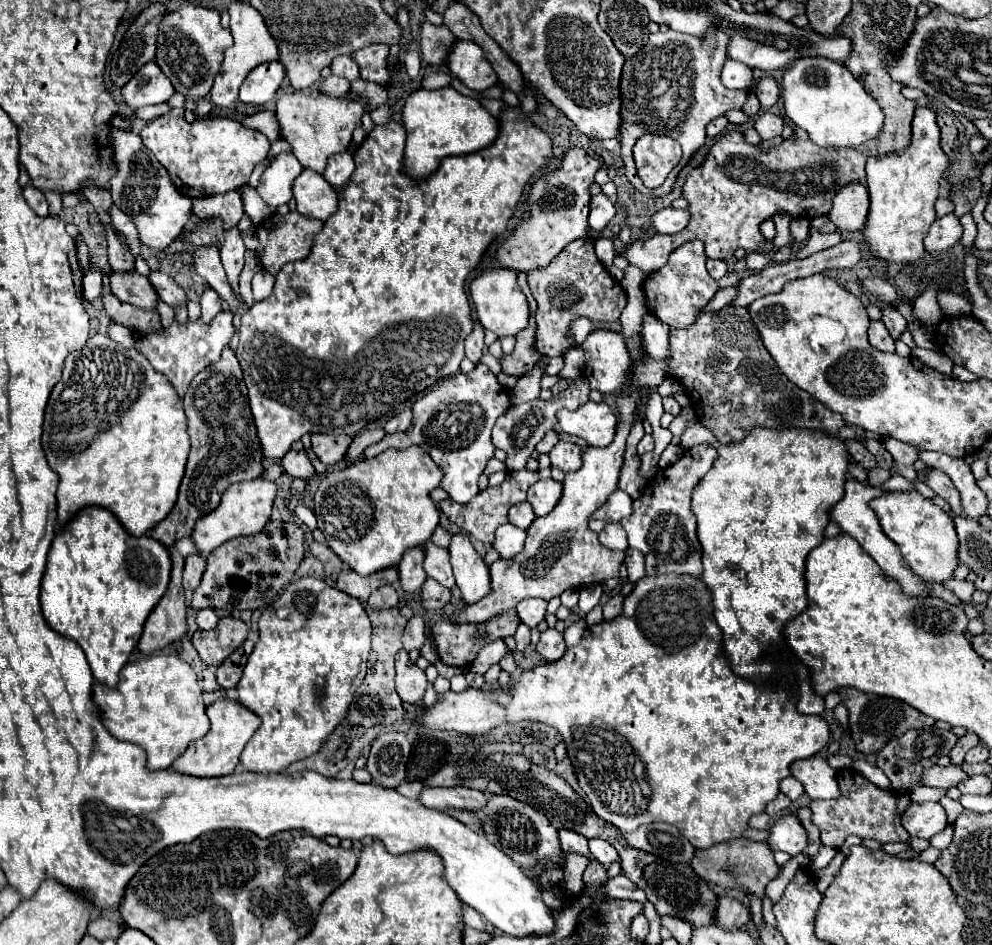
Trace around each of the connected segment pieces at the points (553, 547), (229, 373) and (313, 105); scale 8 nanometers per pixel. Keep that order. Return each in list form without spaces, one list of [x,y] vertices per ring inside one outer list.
[[[622,389],[616,401],[622,421],[618,423],[614,441],[608,447],[588,447],[582,453],[580,471],[568,473],[564,479],[564,493],[560,503],[548,515],[532,521],[532,525],[528,527],[526,545],[520,555],[512,559],[496,559],[490,565],[492,593],[476,603],[466,603],[462,609],[454,611],[452,615],[456,623],[482,623],[494,615],[516,607],[526,597],[542,597],[548,601],[562,595],[562,591],[566,589],[578,589],[618,577],[618,567],[624,561],[624,551],[612,551],[604,547],[598,541],[598,533],[588,527],[588,519],[618,487],[618,473],[624,461],[622,455],[626,447],[626,437],[632,427],[632,419],[640,399],[640,391]]]
[[[230,347],[224,349],[220,361],[212,369],[206,369],[206,371],[202,371],[200,375],[196,375],[192,379],[192,383],[190,383],[190,387],[184,395],[184,411],[186,411],[186,419],[188,419],[188,435],[190,435],[192,449],[190,449],[190,455],[188,455],[184,479],[180,483],[178,501],[176,501],[174,509],[170,511],[170,515],[164,521],[160,521],[154,529],[148,531],[150,537],[154,537],[154,539],[162,541],[164,545],[168,545],[170,551],[172,551],[174,539],[190,535],[192,525],[196,523],[196,519],[218,507],[222,493],[232,483],[252,481],[252,479],[258,479],[264,473],[262,447],[260,447],[260,441],[258,441],[258,435],[256,435],[256,425],[254,425],[250,403],[248,403],[246,383],[242,379],[242,369],[238,365],[238,359],[234,357]]]
[[[314,84],[307,89],[282,95],[276,103],[276,117],[282,127],[280,137],[292,145],[292,153],[300,159],[300,163],[306,169],[322,173],[330,155],[348,149],[352,141],[352,131],[362,125],[360,117],[364,113],[364,107],[352,101],[326,97],[318,88],[319,85]]]

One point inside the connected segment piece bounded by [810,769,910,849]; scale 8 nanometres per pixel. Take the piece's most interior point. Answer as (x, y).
(864, 809)

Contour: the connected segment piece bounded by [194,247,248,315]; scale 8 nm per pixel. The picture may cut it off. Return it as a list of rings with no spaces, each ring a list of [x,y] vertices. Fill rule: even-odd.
[[[202,247],[194,253],[194,267],[200,273],[200,277],[230,305],[230,311],[234,315],[242,315],[248,305],[242,297],[236,297],[226,275],[224,275],[224,267],[220,263],[220,253],[216,247]]]

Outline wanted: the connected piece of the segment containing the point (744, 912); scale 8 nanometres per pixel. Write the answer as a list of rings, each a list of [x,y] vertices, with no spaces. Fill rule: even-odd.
[[[722,897],[716,903],[716,911],[714,911],[714,925],[720,925],[724,929],[740,929],[742,925],[748,923],[748,909],[732,899],[732,897]]]

